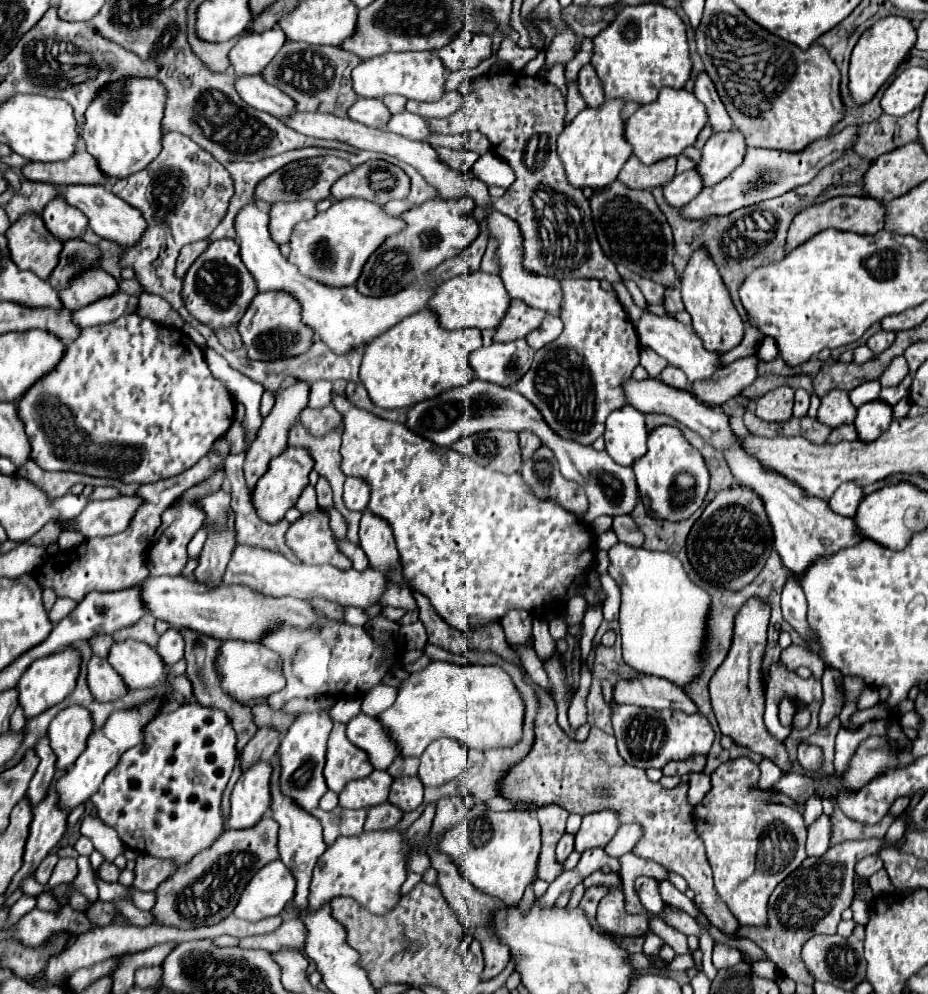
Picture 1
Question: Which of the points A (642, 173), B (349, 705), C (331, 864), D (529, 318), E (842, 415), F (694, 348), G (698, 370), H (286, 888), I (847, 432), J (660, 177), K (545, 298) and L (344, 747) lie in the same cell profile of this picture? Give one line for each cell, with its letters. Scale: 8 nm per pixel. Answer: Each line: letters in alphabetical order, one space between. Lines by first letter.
A J
B
C
D
E
F G
H
I
K
L

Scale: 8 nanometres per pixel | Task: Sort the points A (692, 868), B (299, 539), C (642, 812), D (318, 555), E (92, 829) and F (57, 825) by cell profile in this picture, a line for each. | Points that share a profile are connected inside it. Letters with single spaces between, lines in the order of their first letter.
A C
B D
E
F

